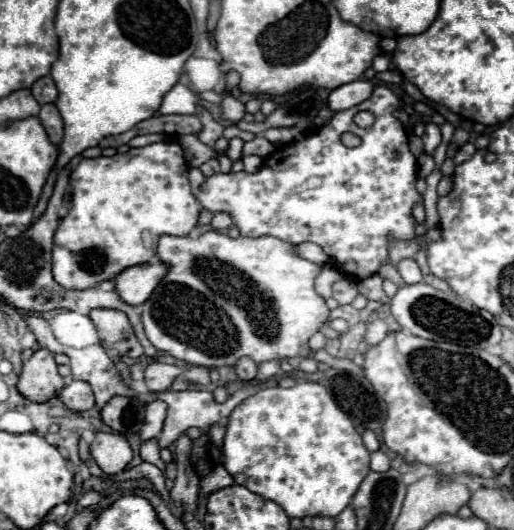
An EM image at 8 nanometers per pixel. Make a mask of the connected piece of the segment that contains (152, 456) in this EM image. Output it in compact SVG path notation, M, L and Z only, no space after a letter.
M149 439L149 441L145 441L145 443L141 445L141 449L139 449L139 455L141 455L141 459L143 459L143 461L153 463L153 465L157 465L161 471L165 471L166 465L161 461L161 457L159 457L157 439Z

